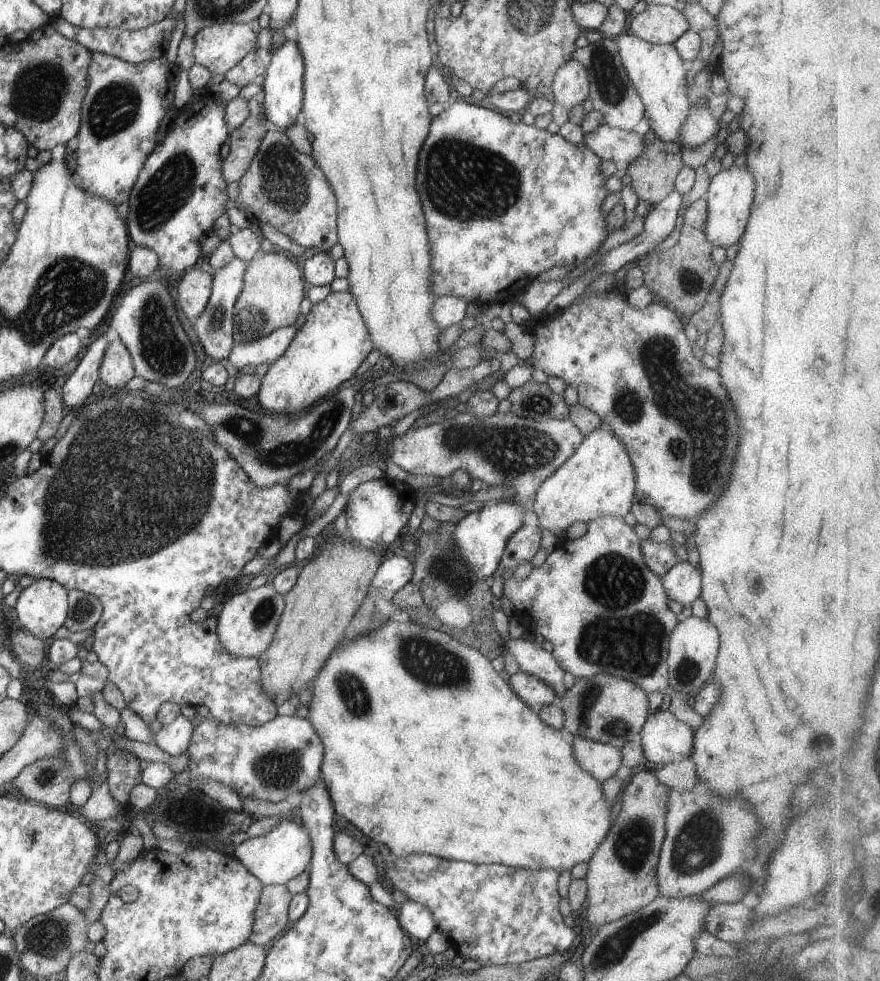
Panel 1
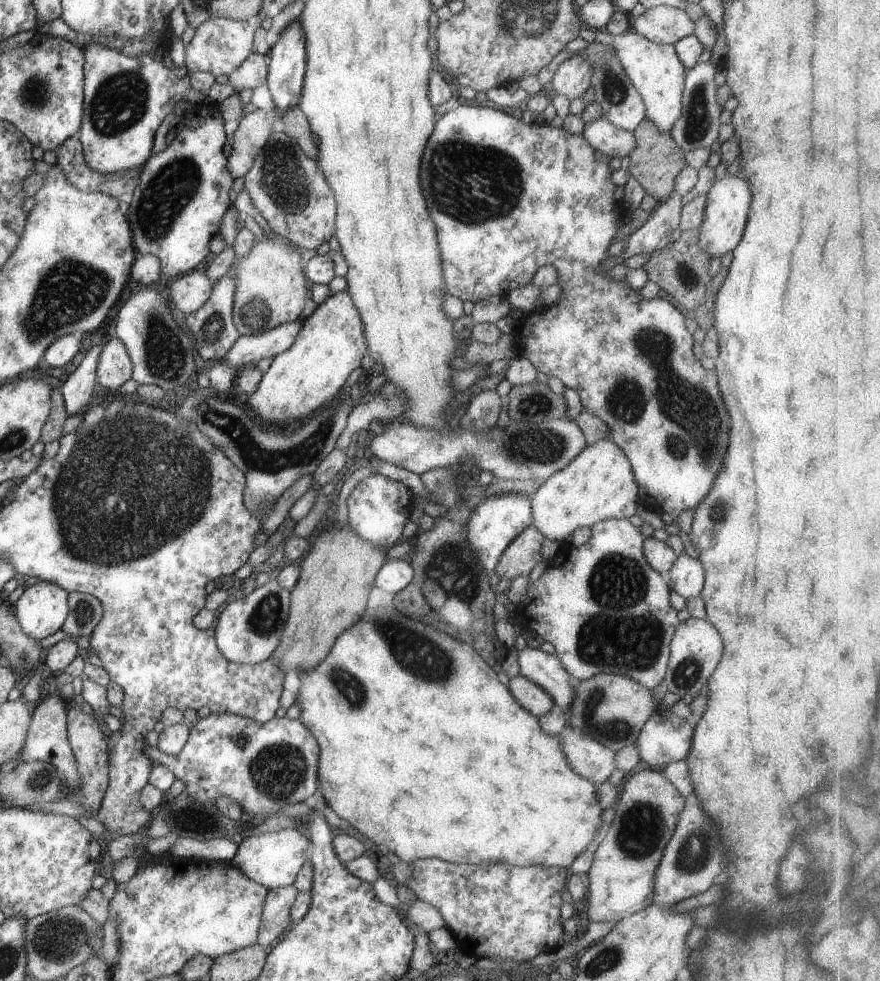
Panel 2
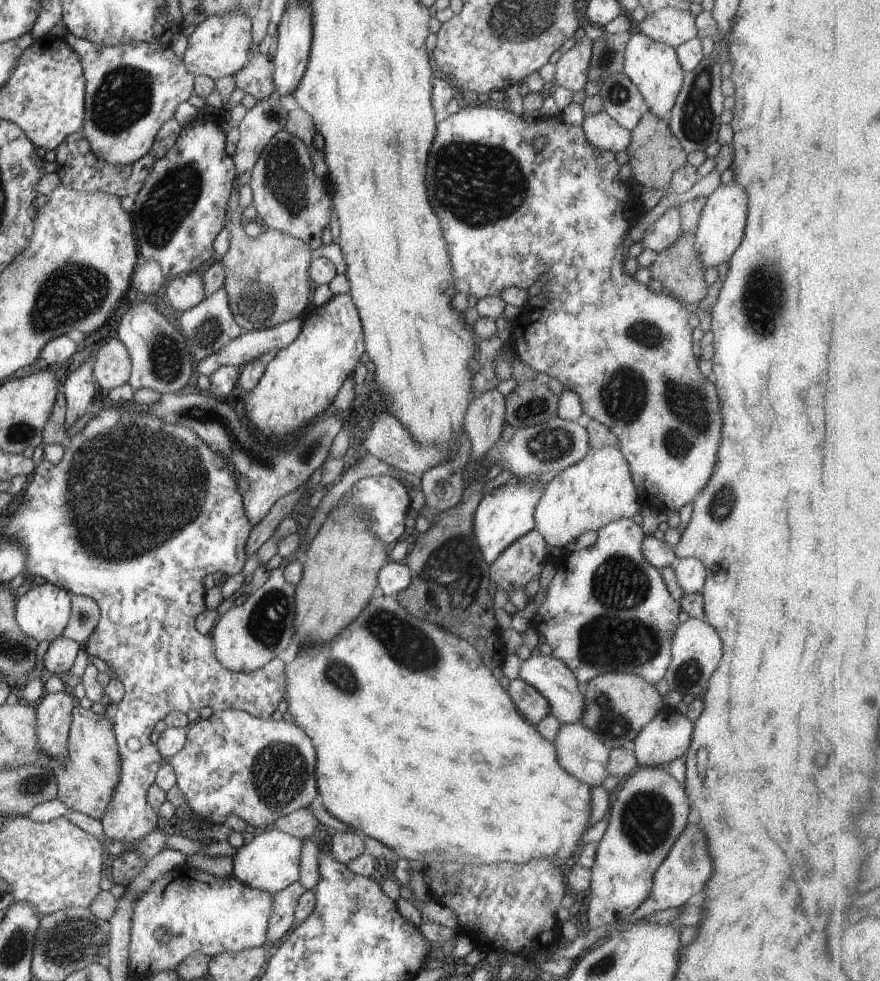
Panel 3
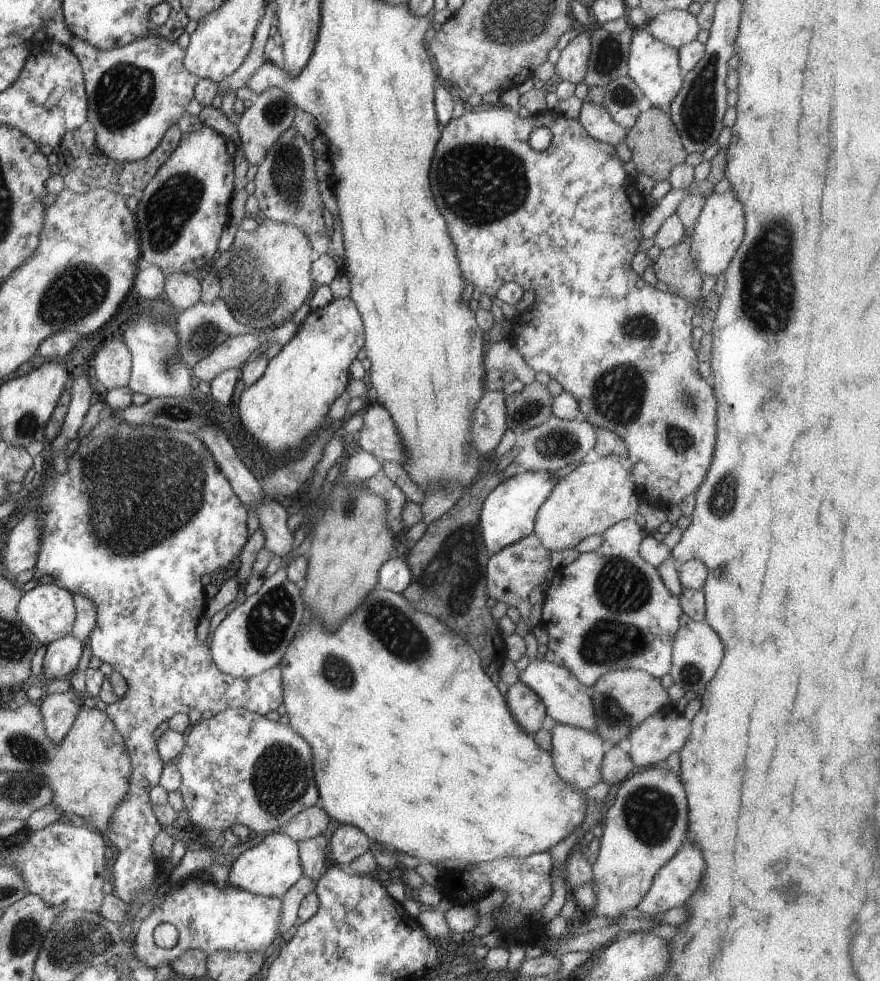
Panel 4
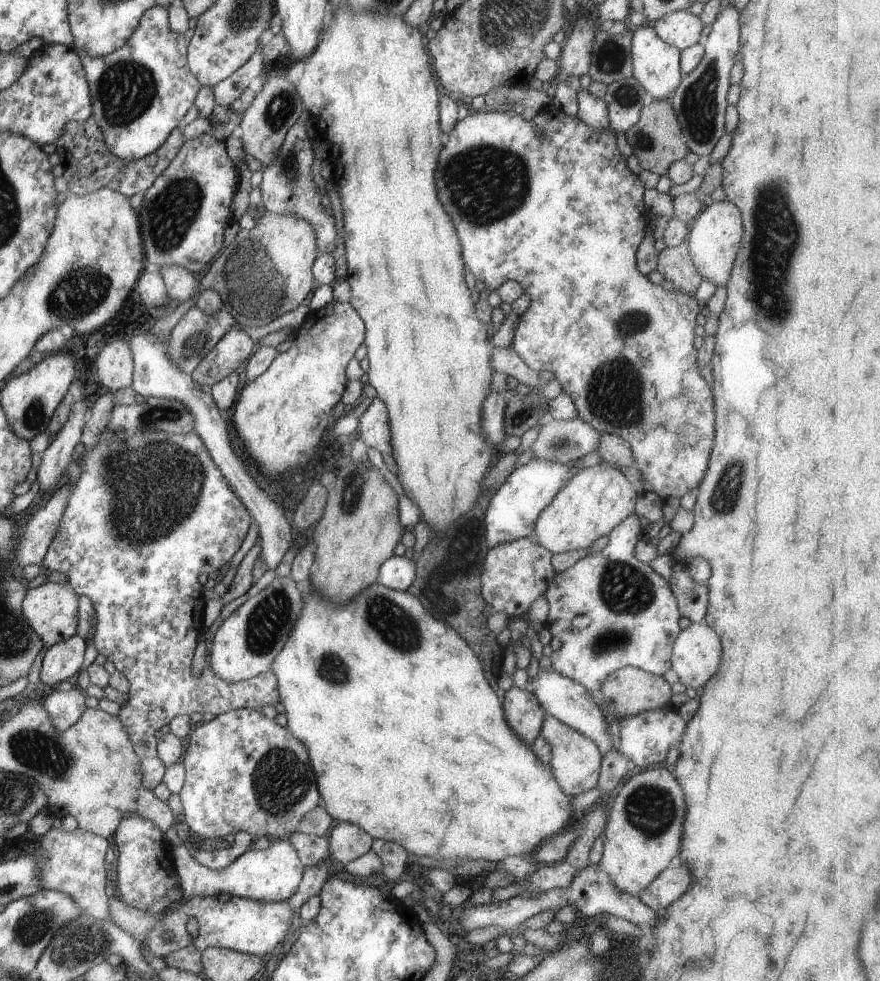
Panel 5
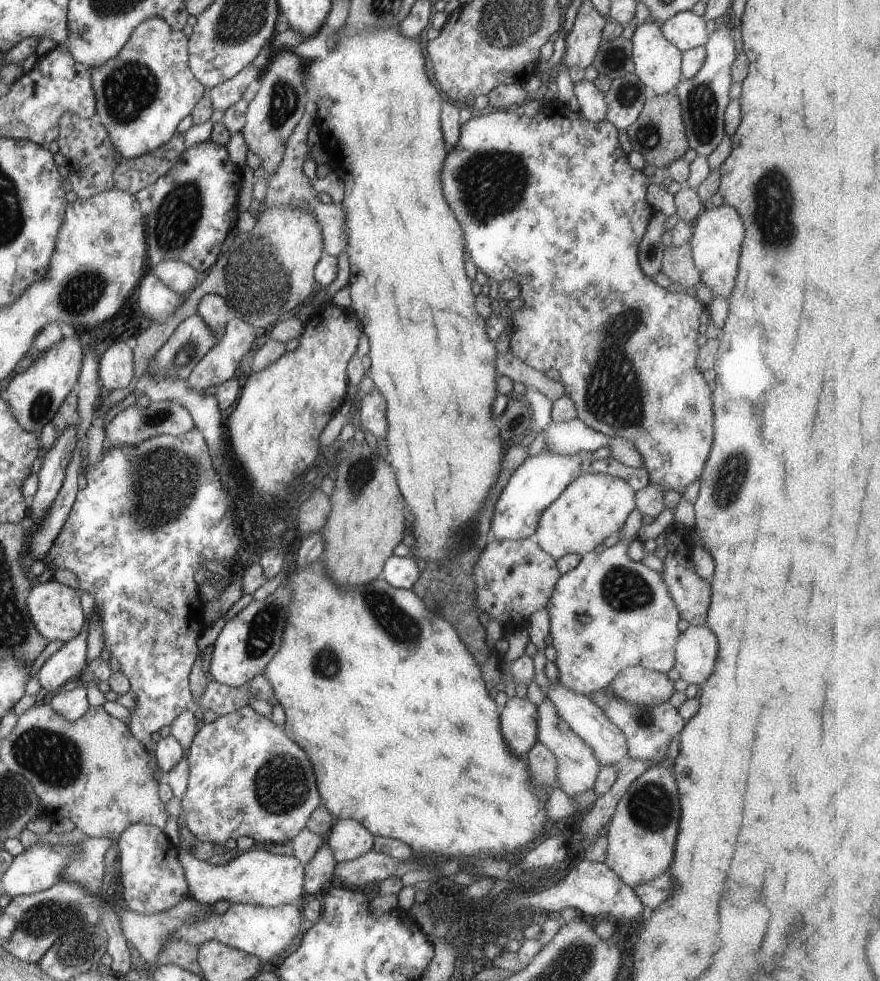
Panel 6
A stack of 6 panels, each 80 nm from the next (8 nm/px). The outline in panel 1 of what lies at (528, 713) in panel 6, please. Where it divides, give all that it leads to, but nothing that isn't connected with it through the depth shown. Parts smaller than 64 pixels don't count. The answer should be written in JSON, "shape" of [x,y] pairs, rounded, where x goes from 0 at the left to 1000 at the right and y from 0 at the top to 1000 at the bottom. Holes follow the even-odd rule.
{"shape":[[[594,686],[583,687],[577,693],[582,703],[600,719],[605,724],[614,726],[615,722],[626,719],[634,714],[630,702],[615,694],[611,690]]]}

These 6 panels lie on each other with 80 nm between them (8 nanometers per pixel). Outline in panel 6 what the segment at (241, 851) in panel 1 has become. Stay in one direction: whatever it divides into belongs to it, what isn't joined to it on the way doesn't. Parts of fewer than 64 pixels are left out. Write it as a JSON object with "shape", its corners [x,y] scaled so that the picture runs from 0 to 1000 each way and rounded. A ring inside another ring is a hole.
{"shape":[[[291,862],[278,869],[266,870],[266,875],[259,881],[244,883],[222,875],[220,872],[202,863],[198,870],[205,875],[205,881],[209,887],[209,895],[214,899],[214,914],[234,923],[243,923],[250,917],[259,917],[261,922],[286,922],[286,924],[300,924],[301,926],[322,923],[335,923],[342,925],[345,919],[343,905],[345,904],[347,885],[343,879],[327,872],[308,871],[301,863]]]}

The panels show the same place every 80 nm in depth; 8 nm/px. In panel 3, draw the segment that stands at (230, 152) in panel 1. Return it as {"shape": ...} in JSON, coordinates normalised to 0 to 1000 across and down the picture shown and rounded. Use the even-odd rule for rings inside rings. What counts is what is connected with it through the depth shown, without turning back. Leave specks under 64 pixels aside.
{"shape":[[[311,95],[293,103],[288,110],[281,112],[280,118],[275,120],[270,128],[273,141],[268,145],[268,155],[264,159],[270,178],[286,173],[307,143],[317,134],[323,134],[327,112],[320,108],[318,99]]]}

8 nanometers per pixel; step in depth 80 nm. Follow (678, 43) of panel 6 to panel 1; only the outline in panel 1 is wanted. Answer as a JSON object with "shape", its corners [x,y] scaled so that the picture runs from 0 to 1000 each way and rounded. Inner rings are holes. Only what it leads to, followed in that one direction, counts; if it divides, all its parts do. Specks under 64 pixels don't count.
{"shape":[[[739,5],[727,14],[718,14],[713,32],[744,46],[764,46],[785,29],[777,14],[759,5]]]}

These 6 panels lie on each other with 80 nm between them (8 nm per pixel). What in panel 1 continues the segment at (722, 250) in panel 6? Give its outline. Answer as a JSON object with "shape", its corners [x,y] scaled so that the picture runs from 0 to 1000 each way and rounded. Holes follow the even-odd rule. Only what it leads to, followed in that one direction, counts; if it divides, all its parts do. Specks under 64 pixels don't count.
{"shape":[[[832,168],[808,182],[805,194],[798,200],[802,203],[805,211],[806,221],[800,236],[807,249],[826,254],[842,244],[852,220],[857,197],[858,186],[848,170],[840,171]]]}

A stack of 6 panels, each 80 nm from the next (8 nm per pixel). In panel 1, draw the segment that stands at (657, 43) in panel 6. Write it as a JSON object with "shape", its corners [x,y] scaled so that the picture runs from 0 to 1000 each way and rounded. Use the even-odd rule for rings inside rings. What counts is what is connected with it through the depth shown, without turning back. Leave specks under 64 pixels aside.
{"shape":[[[714,32],[695,39],[706,57],[706,64],[732,105],[733,119],[740,128],[738,140],[745,138],[751,144],[770,146],[775,151],[772,137],[784,112],[781,64],[765,45],[744,46]]]}

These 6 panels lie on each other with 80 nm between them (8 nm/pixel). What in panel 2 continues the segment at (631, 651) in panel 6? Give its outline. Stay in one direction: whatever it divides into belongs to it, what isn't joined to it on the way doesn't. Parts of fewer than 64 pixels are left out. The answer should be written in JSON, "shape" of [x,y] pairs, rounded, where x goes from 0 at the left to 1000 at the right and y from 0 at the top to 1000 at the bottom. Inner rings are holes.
{"shape":[[[689,529],[688,531],[674,534],[672,536],[670,550],[658,559],[650,557],[642,564],[636,562],[632,565],[632,571],[638,575],[627,575],[625,579],[620,579],[620,583],[618,582],[611,591],[599,597],[597,612],[588,617],[581,631],[590,633],[591,641],[607,643],[613,652],[625,654],[632,662],[631,666],[634,668],[636,675],[639,675],[650,691],[665,694],[682,686],[707,688],[730,696],[730,699],[733,699],[740,704],[744,699],[753,697],[763,666],[763,652],[774,633],[768,627],[769,622],[761,617],[761,600],[759,593],[747,581],[743,581],[736,575],[732,567],[732,549],[733,546],[730,544],[727,538],[720,536],[715,529]],[[639,564],[643,565],[640,573],[634,571],[634,566]]]}

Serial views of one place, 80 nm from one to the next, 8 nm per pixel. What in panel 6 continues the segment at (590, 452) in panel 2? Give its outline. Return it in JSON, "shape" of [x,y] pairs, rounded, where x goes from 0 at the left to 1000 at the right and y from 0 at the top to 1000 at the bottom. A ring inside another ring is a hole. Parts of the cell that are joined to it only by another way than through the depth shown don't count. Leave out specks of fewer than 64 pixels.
{"shape":[[[661,483],[616,522],[606,548],[631,571],[643,565],[669,568],[683,560],[688,548],[707,540],[711,528],[722,519],[722,501],[707,487]]]}

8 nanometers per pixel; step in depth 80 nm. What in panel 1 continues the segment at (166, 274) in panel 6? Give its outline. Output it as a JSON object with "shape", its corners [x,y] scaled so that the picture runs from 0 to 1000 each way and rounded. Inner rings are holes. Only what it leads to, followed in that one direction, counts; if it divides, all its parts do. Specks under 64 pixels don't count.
{"shape":[[[216,273],[197,286],[201,314],[218,327],[230,320],[236,310],[242,281],[228,274]]]}

